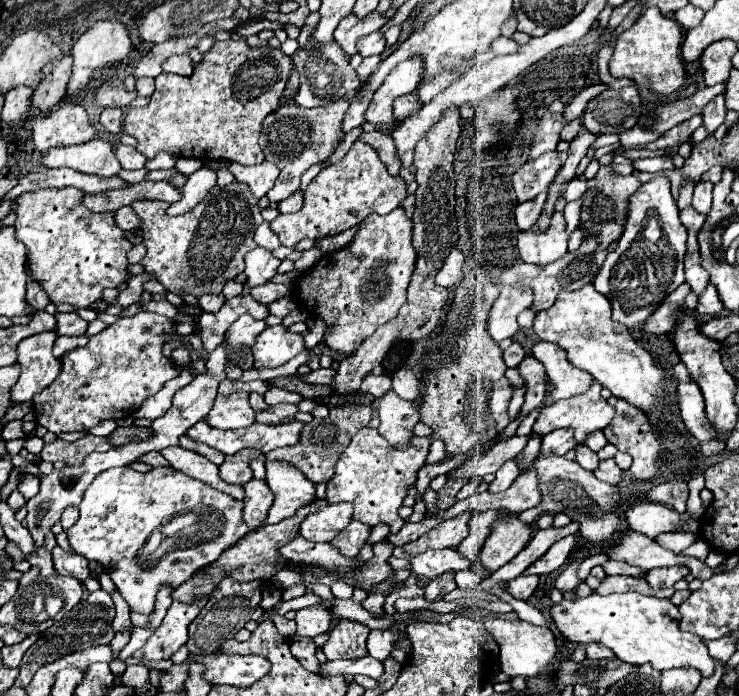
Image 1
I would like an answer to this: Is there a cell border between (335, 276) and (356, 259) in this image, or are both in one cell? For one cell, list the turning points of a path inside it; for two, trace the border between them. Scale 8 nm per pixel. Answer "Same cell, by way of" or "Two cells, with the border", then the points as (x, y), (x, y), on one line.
Same cell, by way of (345, 265)

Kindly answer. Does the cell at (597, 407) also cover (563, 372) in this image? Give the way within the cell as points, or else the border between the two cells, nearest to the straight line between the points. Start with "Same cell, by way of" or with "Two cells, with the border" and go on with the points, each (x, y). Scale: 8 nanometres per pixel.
Two cells, with the border (542, 407), (550, 406), (551, 404), (554, 404), (556, 401), (559, 400), (569, 399), (573, 396), (584, 394), (593, 385), (594, 381)

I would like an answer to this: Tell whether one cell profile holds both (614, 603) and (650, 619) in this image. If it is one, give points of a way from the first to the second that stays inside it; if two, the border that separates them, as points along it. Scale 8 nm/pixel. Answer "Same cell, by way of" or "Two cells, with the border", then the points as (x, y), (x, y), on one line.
Same cell, by way of (651, 611)

